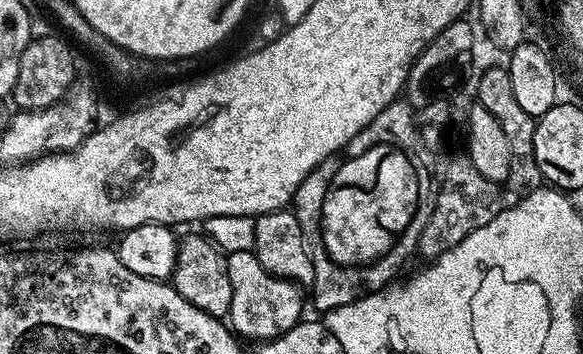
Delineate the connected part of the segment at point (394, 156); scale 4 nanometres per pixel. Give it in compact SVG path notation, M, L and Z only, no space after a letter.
M401 151L387 152L390 153L379 162L378 169L367 170L370 180L363 184L338 182L327 190L321 213L320 243L337 264L360 266L365 261L380 259L412 222L417 209L416 168L409 159L402 160Z

